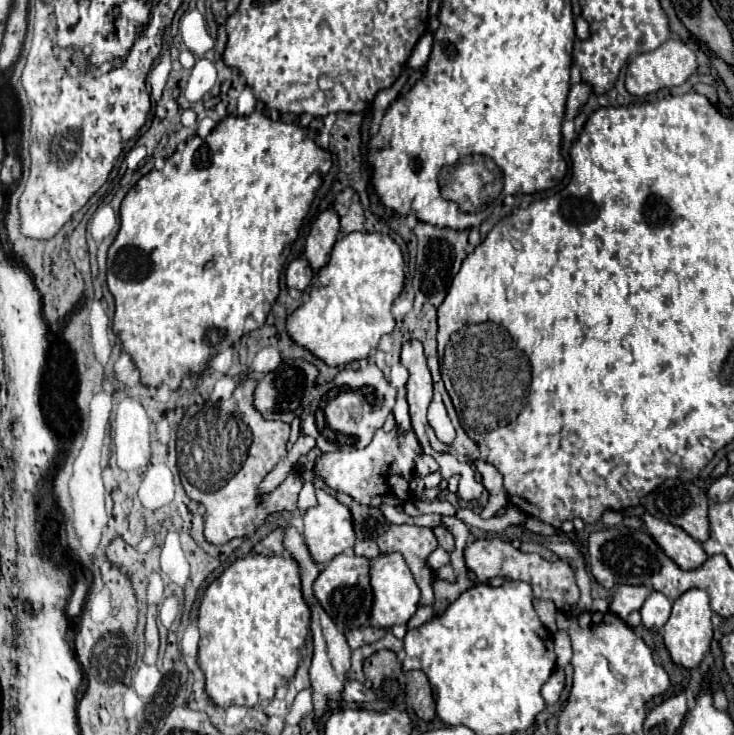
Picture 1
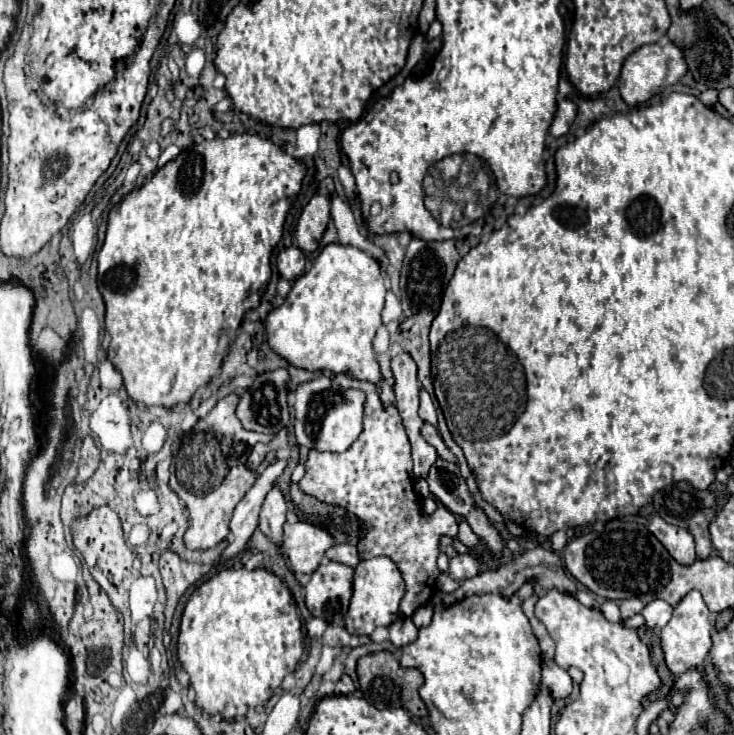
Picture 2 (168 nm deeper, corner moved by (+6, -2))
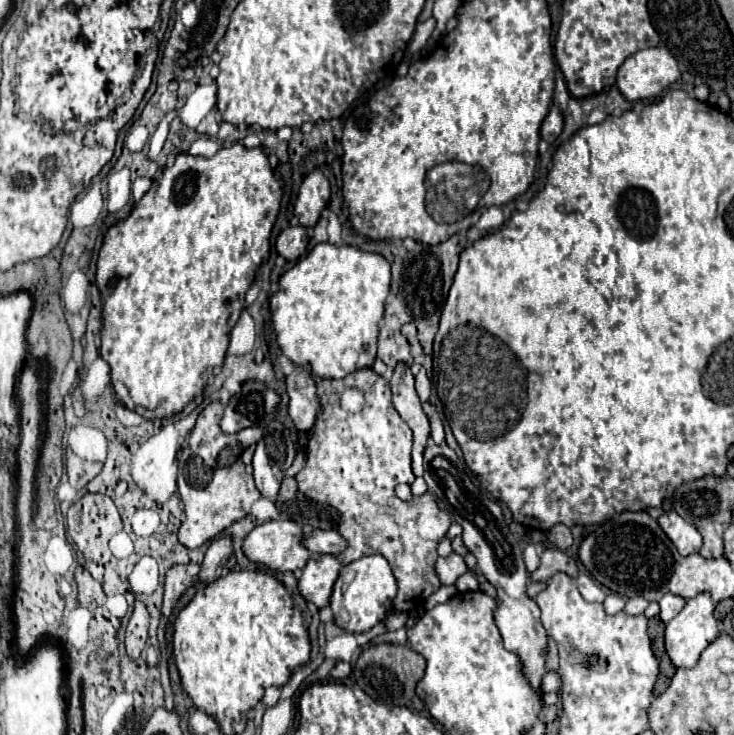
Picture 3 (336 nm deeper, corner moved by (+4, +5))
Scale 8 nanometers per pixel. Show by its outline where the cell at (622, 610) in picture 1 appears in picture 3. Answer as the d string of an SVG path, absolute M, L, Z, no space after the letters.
M633 597L633 599L627 599L627 605L623 611L629 615L641 615L647 605L649 605L649 601L645 601L643 597Z

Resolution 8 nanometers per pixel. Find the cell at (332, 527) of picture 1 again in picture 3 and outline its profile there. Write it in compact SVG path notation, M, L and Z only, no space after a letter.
M267 521L249 533L243 549L251 561L259 561L273 571L299 571L309 561L309 549L303 545L305 537L307 535L297 521Z

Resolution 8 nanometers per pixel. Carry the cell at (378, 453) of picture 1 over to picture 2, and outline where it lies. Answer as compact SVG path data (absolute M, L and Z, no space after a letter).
M337 374L333 378L341 388L359 388L365 392L363 404L363 432L345 452L319 452L311 450L305 462L305 476L299 480L299 488L333 506L341 506L355 514L365 524L365 538L359 540L359 558L387 556L399 568L405 580L405 596L401 600L401 616L411 616L419 606L425 606L437 592L437 568L439 540L441 536L457 536L455 516L439 504L433 514L423 512L423 504L413 490L413 460L411 444L401 424L401 416L395 406L385 406L379 398L375 384L347 378Z

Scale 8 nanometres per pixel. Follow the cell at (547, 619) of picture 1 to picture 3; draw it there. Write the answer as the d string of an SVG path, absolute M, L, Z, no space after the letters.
M551 547L551 549L545 549L545 551L543 551L543 555L541 555L541 565L539 565L537 571L531 573L531 579L533 579L533 581L547 581L551 575L555 575L555 573L559 573L559 571L567 573L567 575L573 577L573 579L577 579L577 575L579 575L577 563L575 563L573 559L569 559L563 551Z

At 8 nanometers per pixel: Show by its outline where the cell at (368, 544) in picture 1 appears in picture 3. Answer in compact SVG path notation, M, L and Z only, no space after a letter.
M313 529L311 535L305 539L305 547L313 553L331 553L331 555L339 555L343 553L343 549L347 549L347 541L343 541L343 537L339 537L337 531L321 531L321 529Z

